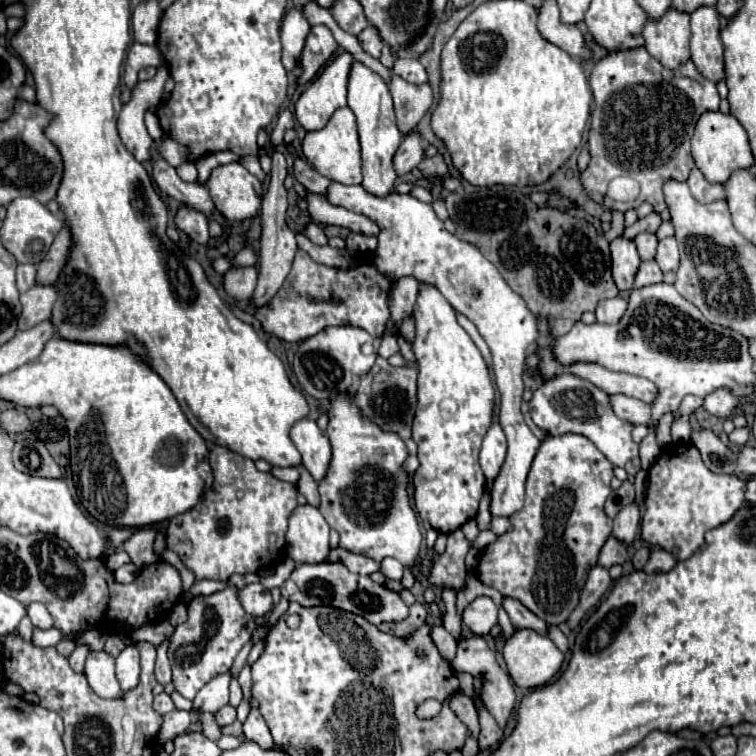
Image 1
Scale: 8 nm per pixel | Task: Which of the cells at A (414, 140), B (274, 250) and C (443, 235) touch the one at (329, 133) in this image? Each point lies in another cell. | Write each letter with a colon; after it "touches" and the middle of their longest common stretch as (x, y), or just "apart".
A: apart
B: apart
C: touches (345, 184)

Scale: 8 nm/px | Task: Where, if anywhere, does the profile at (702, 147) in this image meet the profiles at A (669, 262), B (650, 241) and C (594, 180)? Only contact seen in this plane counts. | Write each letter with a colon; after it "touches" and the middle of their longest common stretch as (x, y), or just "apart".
A: apart
B: apart
C: touches (693, 133)

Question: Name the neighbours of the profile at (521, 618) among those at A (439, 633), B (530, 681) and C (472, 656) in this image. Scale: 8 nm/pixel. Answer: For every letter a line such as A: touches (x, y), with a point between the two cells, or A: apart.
A: apart
B: touches (532, 629)
C: apart

